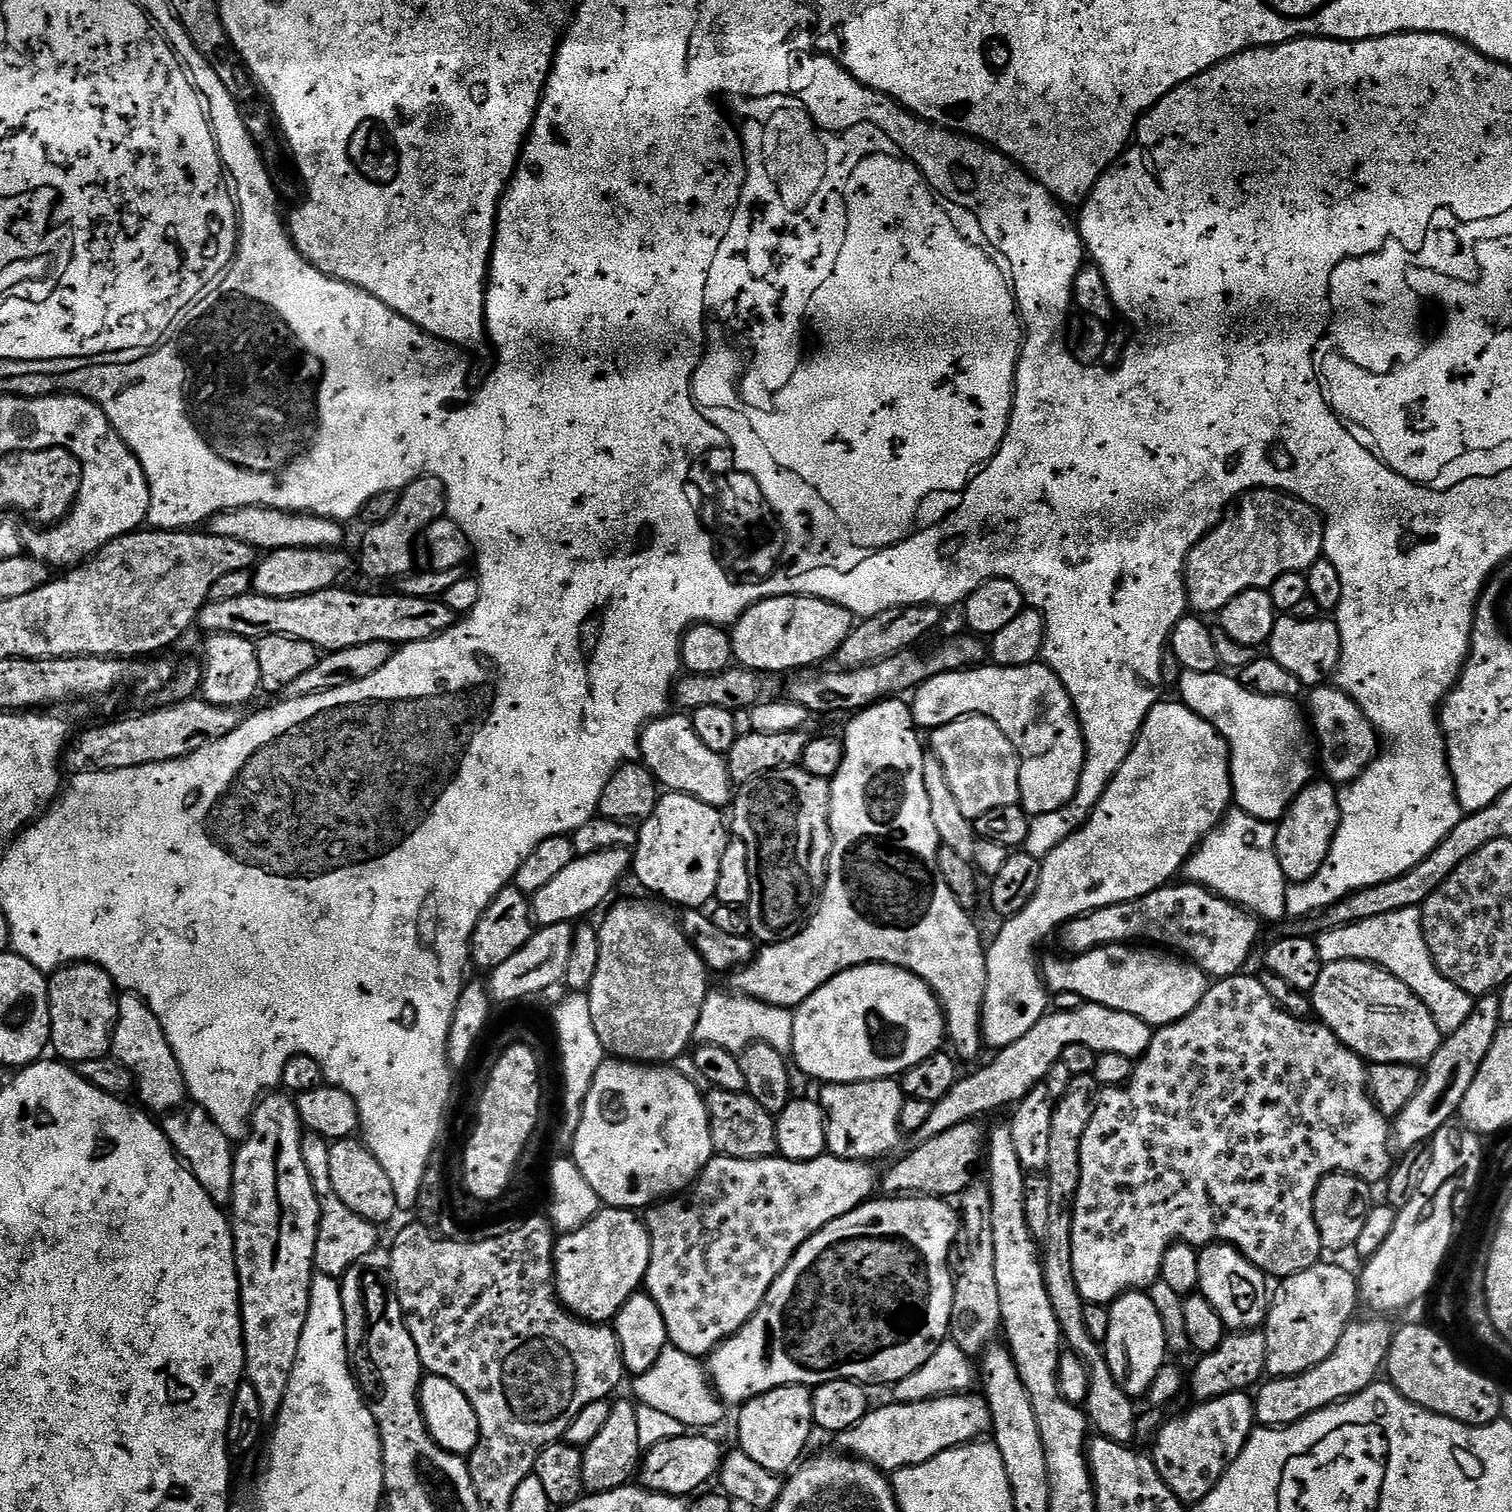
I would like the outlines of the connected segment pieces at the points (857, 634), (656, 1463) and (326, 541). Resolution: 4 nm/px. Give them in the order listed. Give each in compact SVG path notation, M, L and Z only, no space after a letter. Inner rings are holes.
M911 604L901 608L891 608L877 616L863 617L853 627L852 632L836 651L834 664L837 669L861 668L874 662L882 662L882 658L890 658L896 652L907 652L919 640L924 640L940 624L941 609L934 604Z
M685 1434L678 1438L670 1438L666 1442L658 1442L658 1446L647 1449L638 1469L639 1483L649 1492L661 1492L667 1496L688 1498L699 1493L699 1488L711 1476L713 1479L719 1473L722 1461L719 1442L711 1440L708 1436L711 1435Z
M262 506L231 508L218 512L207 521L207 531L222 538L234 538L237 542L246 542L265 553L283 548L331 548L341 547L344 540L345 525L338 520L313 516L306 512L283 512Z

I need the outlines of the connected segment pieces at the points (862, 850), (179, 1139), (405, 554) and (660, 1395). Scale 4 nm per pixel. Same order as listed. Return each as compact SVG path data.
M900 698L882 700L878 704L871 704L869 708L855 713L849 719L852 721L849 722L848 729L842 732L844 742L842 766L838 766L838 774L833 776L830 781L832 785L832 797L830 798L832 849L828 855L828 877L824 883L824 890L820 893L812 917L808 919L808 925L797 936L786 942L763 945L757 951L756 959L752 963L747 964L745 968L737 968L735 972L731 973L732 985L730 988L733 993L741 996L749 996L779 1008L795 1010L802 1002L806 1002L806 998L810 998L810 994L814 994L814 990L826 986L826 982L830 982L830 978L834 978L846 970L857 968L863 964L893 964L896 968L904 968L908 972L914 973L915 976L922 978L931 986L932 991L936 994L936 999L940 1001L940 1006L944 1010L946 1036L950 1044L952 1040L953 1046L951 1045L951 1047L954 1049L955 1055L961 1061L972 1060L979 1054L980 1048L985 1047L984 1035L980 1032L980 1023L982 1022L982 1006L986 998L986 944L985 941L980 941L980 932L976 929L975 922L972 921L973 917L965 912L962 906L958 906L954 894L950 894L950 886L946 886L946 882L938 870L938 854L942 845L938 830L934 826L934 818L930 818L930 798L926 798L926 786L922 782L922 766L926 759L926 748L925 745L924 748L920 745L921 733L912 720L911 707L905 701L903 704L902 701L903 699Z
M181 1106L163 1117L162 1127L177 1156L188 1165L188 1169L194 1174L202 1190L210 1194L215 1204L231 1205L234 1190L234 1162L236 1161L234 1144L226 1138L226 1134L222 1134L222 1130L218 1130L210 1114L206 1114L206 1110L195 1106Z
M419 476L396 497L394 514L386 522L369 524L360 540L360 568L372 580L399 581L409 575L416 564L416 542L430 522L445 519L448 511L446 486L436 476Z
M671 1346L664 1348L662 1354L658 1354L658 1362L654 1362L650 1370L646 1370L631 1382L631 1395L639 1403L672 1415L688 1430L712 1430L708 1428L714 1427L726 1411L725 1405L710 1383L705 1365L697 1357Z

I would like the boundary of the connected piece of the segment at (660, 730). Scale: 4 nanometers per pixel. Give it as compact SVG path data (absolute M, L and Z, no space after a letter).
M669 714L649 720L640 736L640 760L656 779L657 785L669 792L685 792L710 806L724 810L734 799L734 785L728 778L728 766L721 753L710 750L698 738L688 714Z

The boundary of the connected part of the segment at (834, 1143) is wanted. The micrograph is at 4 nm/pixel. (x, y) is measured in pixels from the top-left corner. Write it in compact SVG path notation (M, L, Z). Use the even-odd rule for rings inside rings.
M899 1079L867 1080L853 1084L825 1084L819 1089L818 1103L824 1110L824 1118L828 1126L827 1151L838 1158L847 1160L866 1160L876 1162L879 1156L888 1156L900 1144L900 1115L905 1102L905 1095L900 1089Z

